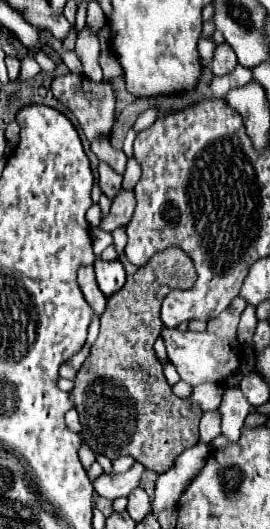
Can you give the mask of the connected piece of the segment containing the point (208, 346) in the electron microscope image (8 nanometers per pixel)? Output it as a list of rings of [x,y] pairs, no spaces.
[[[236,296],[232,300],[232,304],[218,318],[208,322],[208,332],[190,332],[188,330],[184,334],[180,330],[162,328],[160,336],[164,338],[168,358],[176,366],[176,372],[180,374],[180,378],[184,382],[188,382],[192,386],[198,386],[204,382],[222,384],[234,372],[238,372],[238,368],[242,364],[242,350],[240,350],[240,344],[236,340],[236,328],[238,328],[240,314],[244,312],[244,308],[246,308],[244,300],[240,300],[240,296]]]

